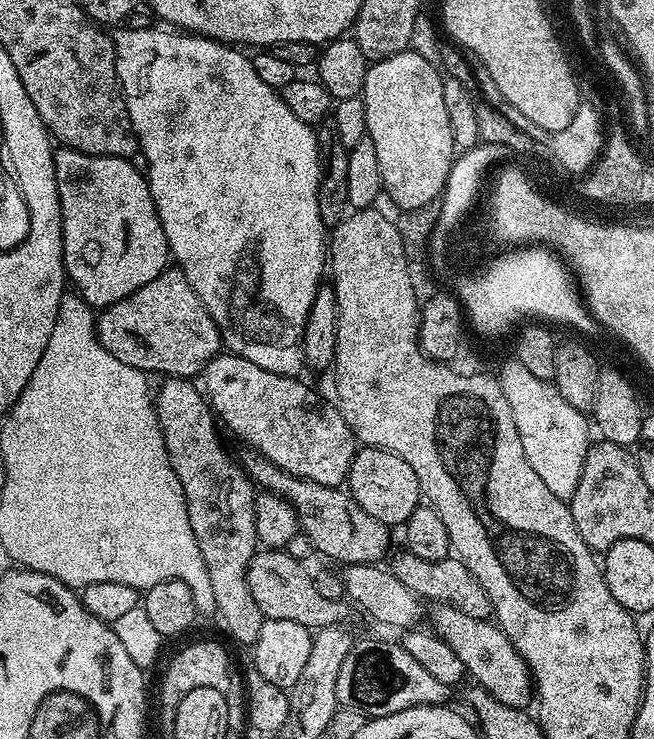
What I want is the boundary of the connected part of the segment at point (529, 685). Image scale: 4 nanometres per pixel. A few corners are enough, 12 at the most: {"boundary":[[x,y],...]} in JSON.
{"boundary":[[432,604],[436,635],[498,702],[522,709],[532,671],[491,619]]}

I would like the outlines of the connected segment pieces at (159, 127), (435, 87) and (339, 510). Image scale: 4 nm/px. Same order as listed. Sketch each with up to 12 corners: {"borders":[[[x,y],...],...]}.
{"borders":[[[209,36],[116,73],[223,347],[299,377],[330,236],[313,125]],[[375,61],[362,99],[397,209],[439,201],[454,149],[445,77]],[[248,450],[257,489],[294,506],[315,551],[349,564],[380,564],[389,525],[351,492],[298,478]]]}

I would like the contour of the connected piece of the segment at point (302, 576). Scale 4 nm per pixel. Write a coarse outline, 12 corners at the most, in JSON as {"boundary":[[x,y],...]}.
{"boundary":[[260,550],[248,585],[265,620],[309,630],[347,621],[285,550]]}

